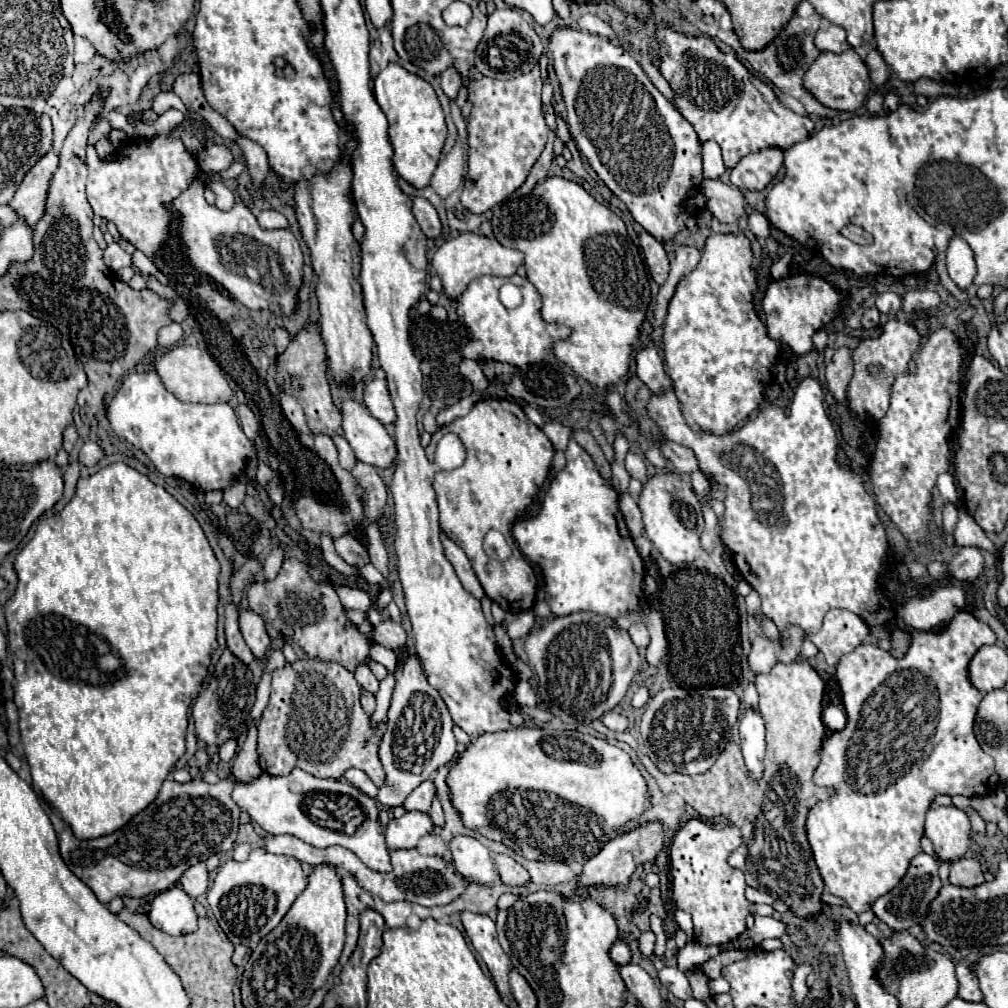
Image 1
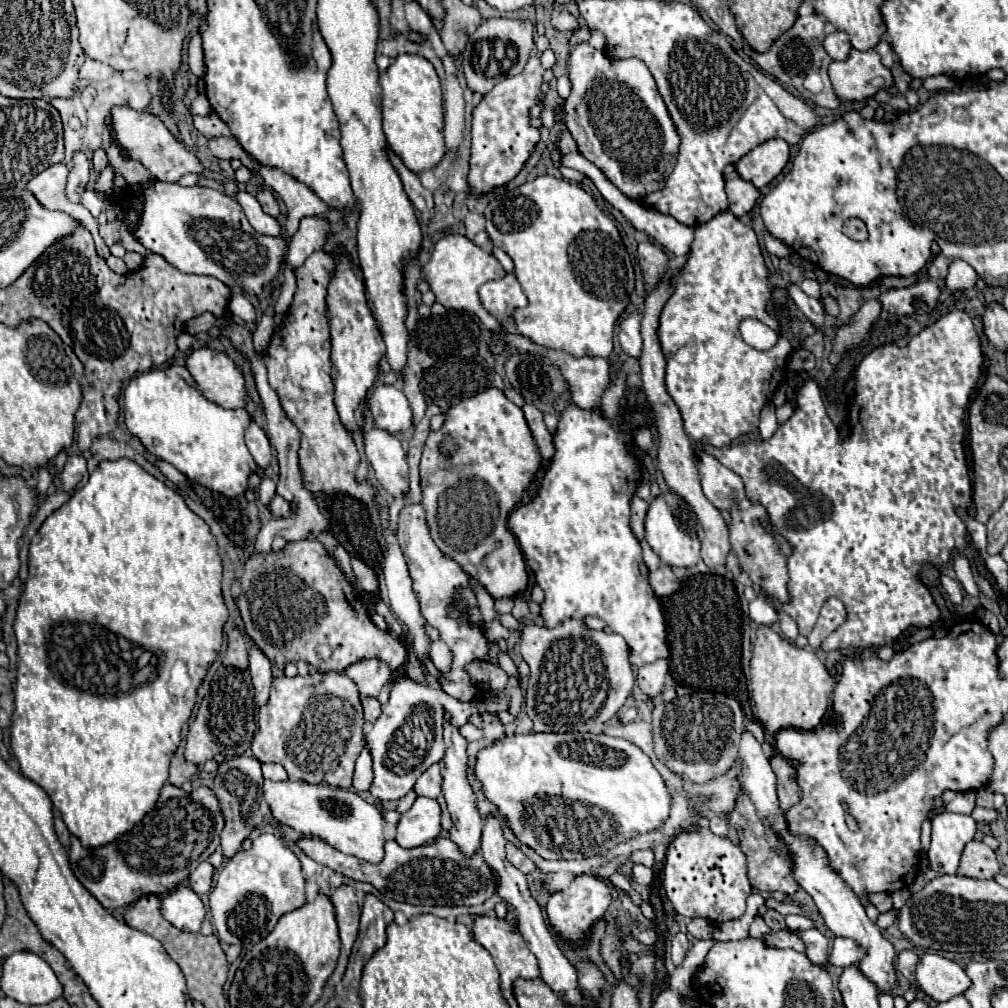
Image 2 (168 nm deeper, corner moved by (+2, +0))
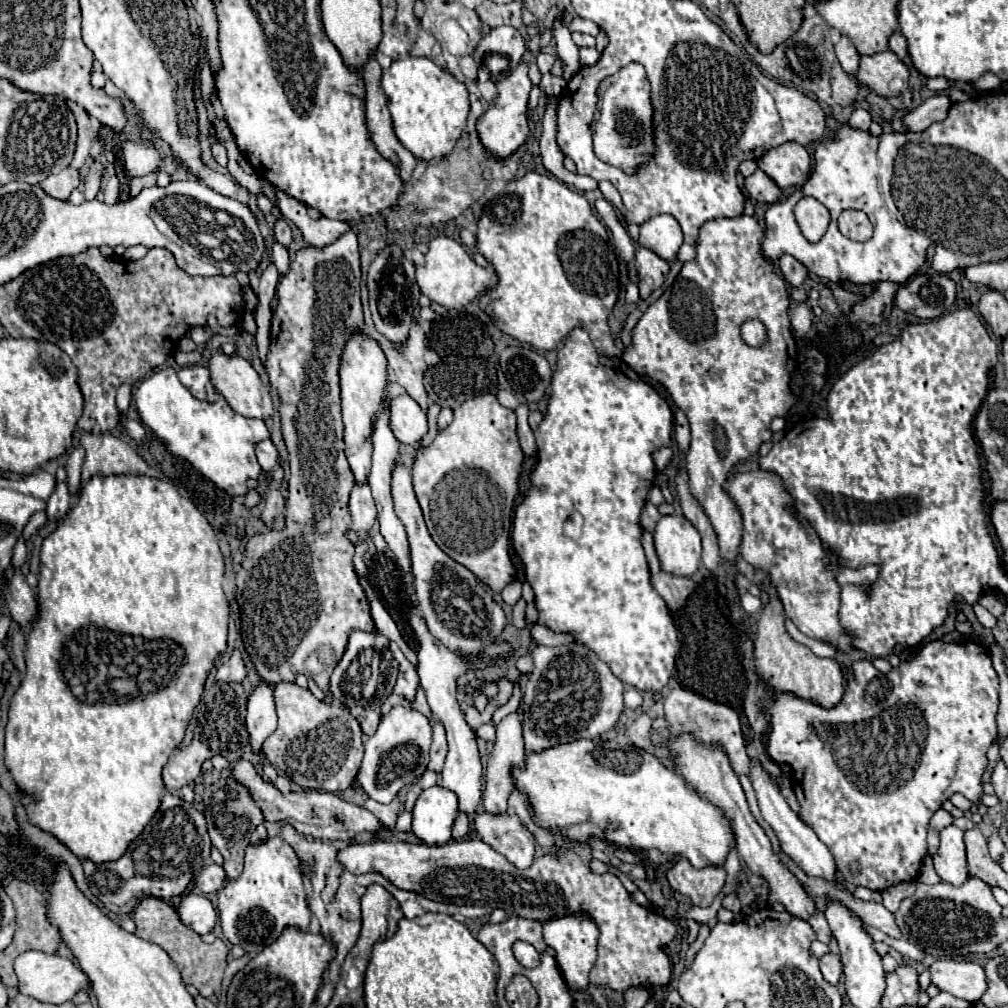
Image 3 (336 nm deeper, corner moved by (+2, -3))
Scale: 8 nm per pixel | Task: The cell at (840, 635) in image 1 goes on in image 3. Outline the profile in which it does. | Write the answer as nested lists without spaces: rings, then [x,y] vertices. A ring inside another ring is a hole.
[[[865,567],[865,569],[843,569],[837,575],[837,581],[847,585],[847,583],[873,583],[877,579],[877,567]]]

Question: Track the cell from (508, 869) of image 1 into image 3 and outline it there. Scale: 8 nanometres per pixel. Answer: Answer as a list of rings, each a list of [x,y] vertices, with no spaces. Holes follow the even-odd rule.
[[[483,811],[475,815],[473,829],[483,843],[505,855],[507,861],[515,867],[531,867],[535,859],[535,839],[517,815],[489,815]]]

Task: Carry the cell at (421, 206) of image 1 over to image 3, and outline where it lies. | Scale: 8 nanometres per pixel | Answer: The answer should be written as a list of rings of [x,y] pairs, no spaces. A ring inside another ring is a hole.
[[[377,51],[369,55],[363,67],[363,79],[367,89],[367,127],[373,135],[377,151],[401,167],[401,179],[407,181],[415,169],[415,157],[407,151],[393,131],[391,113],[387,109],[387,97],[381,91],[381,65],[377,61]]]

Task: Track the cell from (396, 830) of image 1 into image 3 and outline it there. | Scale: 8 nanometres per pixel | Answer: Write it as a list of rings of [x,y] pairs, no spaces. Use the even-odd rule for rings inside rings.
[[[445,787],[425,789],[413,809],[413,833],[427,845],[445,845],[459,815],[457,795]]]

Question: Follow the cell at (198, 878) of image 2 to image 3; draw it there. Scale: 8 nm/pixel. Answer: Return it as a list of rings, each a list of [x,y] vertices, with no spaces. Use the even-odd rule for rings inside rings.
[[[205,865],[195,881],[195,887],[201,893],[217,893],[225,885],[225,871],[221,865]]]

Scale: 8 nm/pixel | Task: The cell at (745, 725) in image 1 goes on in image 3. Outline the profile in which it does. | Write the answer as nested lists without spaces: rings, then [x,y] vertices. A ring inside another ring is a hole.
[[[753,761],[753,767],[751,767],[751,781],[753,781],[753,787],[755,787],[755,793],[757,793],[757,801],[759,801],[759,807],[761,807],[761,813],[765,817],[765,821],[775,829],[779,841],[781,841],[781,847],[783,851],[797,863],[803,867],[803,871],[807,875],[813,875],[813,877],[823,877],[823,879],[835,879],[835,859],[831,855],[831,851],[825,847],[825,843],[821,843],[821,839],[815,835],[815,831],[811,827],[807,827],[799,815],[795,811],[791,811],[791,807],[787,805],[785,797],[779,793],[779,789],[769,781],[769,777],[765,775],[761,763]]]

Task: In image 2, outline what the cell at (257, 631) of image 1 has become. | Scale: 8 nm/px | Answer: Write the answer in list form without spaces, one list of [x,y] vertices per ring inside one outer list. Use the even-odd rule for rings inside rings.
[[[251,646],[249,650],[249,672],[251,672],[253,686],[255,686],[255,704],[263,706],[269,698],[273,674],[271,674],[269,658],[257,646]]]

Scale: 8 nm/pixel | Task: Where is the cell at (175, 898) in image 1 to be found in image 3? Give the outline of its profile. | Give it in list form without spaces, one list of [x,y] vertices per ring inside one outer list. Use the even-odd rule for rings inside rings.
[[[197,893],[185,895],[181,905],[177,907],[177,913],[183,925],[193,929],[197,935],[211,933],[213,927],[217,925],[217,911],[205,895],[197,895]]]

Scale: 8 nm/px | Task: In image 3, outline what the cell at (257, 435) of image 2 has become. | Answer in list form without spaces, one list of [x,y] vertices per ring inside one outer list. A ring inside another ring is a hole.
[[[265,439],[265,441],[257,443],[255,453],[257,453],[259,465],[261,465],[261,469],[263,469],[263,471],[271,471],[271,469],[277,465],[277,461],[279,461],[277,449],[275,449],[275,445],[273,445],[269,439]]]

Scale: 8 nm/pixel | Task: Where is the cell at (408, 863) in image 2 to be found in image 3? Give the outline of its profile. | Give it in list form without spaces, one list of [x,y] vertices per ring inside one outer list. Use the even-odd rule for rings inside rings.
[[[481,839],[471,841],[449,841],[445,845],[425,845],[425,843],[403,843],[403,841],[373,841],[363,845],[349,845],[339,851],[337,859],[345,865],[349,873],[369,873],[377,871],[385,875],[391,883],[395,883],[399,889],[417,891],[425,895],[427,899],[441,901],[441,903],[455,903],[455,905],[489,905],[499,907],[503,911],[515,913],[525,919],[545,921],[555,919],[561,915],[573,915],[583,913],[585,917],[593,919],[599,929],[599,957],[589,973],[589,981],[597,987],[607,987],[619,993],[625,993],[629,987],[663,986],[671,979],[671,963],[663,947],[673,941],[677,929],[675,923],[665,919],[663,915],[651,911],[649,907],[637,905],[631,899],[631,893],[623,887],[619,877],[605,873],[595,875],[587,869],[587,865],[579,859],[577,853],[571,849],[559,849],[557,853],[545,853],[533,861],[529,869],[517,869],[513,867],[501,853],[497,853],[493,847],[483,843]]]

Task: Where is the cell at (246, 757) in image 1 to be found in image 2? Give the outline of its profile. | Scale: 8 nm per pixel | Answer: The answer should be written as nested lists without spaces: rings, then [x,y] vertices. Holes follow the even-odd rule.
[[[251,756],[231,758],[229,762],[219,764],[219,768],[215,772],[213,790],[215,790],[215,794],[221,802],[221,810],[223,810],[223,816],[225,816],[225,828],[221,832],[221,848],[223,848],[223,854],[227,858],[241,850],[243,840],[249,838],[253,828],[259,822],[263,822],[263,818],[269,814],[267,802],[265,802],[263,792],[261,792],[261,784],[263,784],[261,762],[257,758],[251,758]]]

